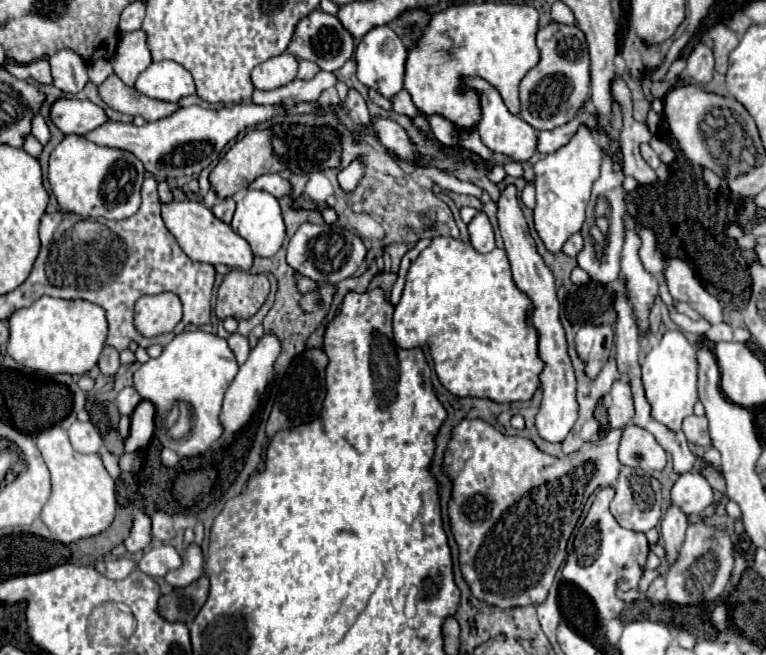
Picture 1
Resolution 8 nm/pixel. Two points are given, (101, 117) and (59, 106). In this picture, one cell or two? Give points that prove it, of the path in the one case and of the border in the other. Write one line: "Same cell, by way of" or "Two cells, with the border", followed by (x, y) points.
Same cell, by way of (80, 110)

